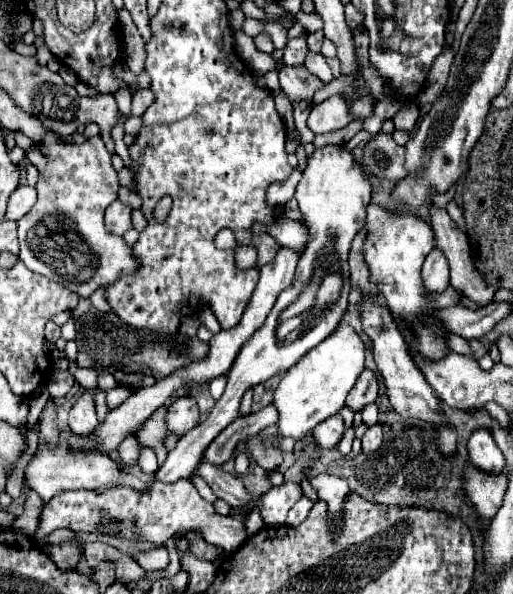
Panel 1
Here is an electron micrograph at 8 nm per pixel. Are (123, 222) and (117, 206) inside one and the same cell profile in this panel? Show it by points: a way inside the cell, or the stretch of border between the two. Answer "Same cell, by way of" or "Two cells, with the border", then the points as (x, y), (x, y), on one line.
Same cell, by way of (119, 219)

